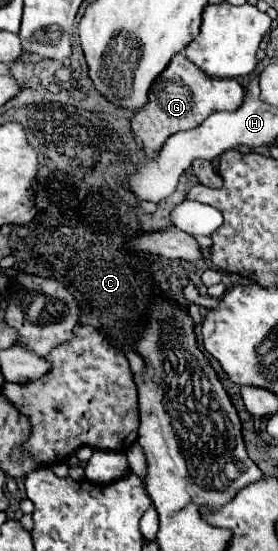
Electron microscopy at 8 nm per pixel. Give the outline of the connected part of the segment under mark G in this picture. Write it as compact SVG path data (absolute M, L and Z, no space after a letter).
M174 55L166 71L154 81L148 97L146 107L136 111L132 117L132 131L144 145L146 155L154 157L170 135L198 127L216 111L234 111L244 99L244 89L236 79L208 77L184 55Z

